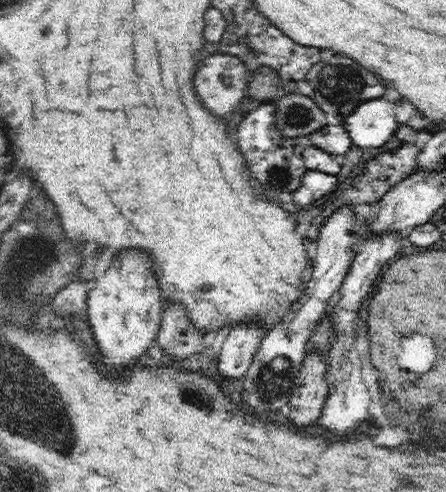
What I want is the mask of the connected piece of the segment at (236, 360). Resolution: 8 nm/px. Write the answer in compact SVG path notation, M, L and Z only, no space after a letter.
M236 324L222 346L222 354L218 358L218 372L226 378L242 378L254 360L258 342L262 342L266 335L266 330L258 324Z

